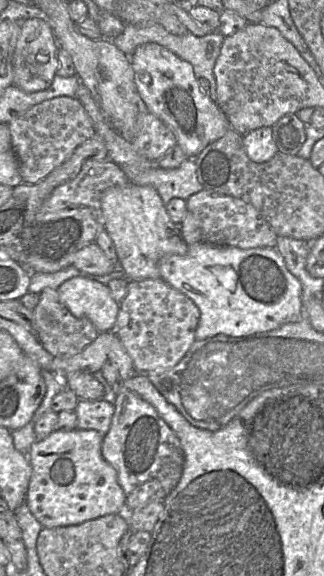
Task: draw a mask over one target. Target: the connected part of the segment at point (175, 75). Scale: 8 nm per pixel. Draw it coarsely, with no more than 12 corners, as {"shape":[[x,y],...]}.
{"shape":[[145,43],[131,55],[147,109],[196,158],[230,125],[191,63]]}

